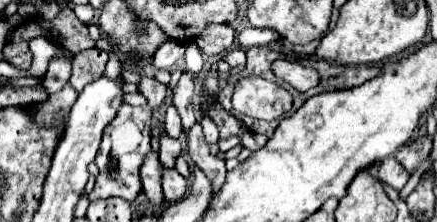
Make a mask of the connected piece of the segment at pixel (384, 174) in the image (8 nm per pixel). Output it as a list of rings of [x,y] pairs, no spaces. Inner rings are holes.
[[[391,155],[387,159],[381,161],[381,167],[377,171],[377,179],[385,185],[389,185],[391,189],[397,189],[401,191],[409,179],[409,173],[397,163],[397,159]]]

